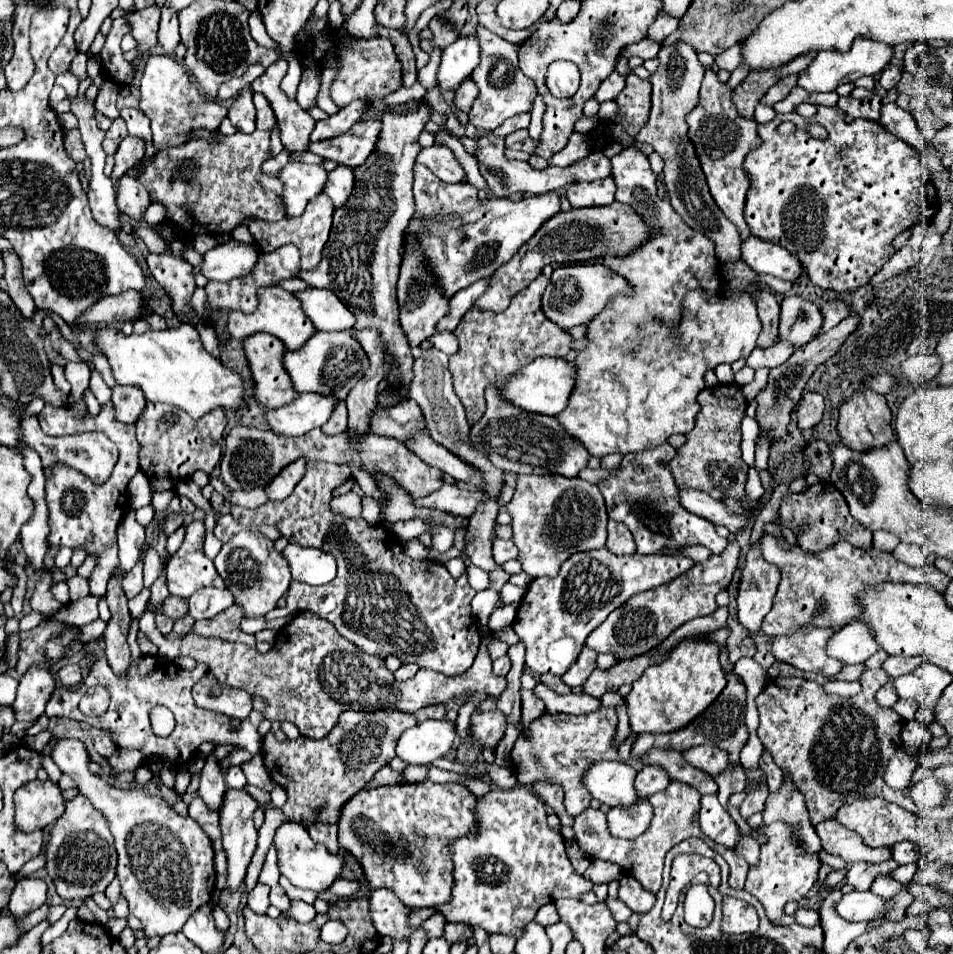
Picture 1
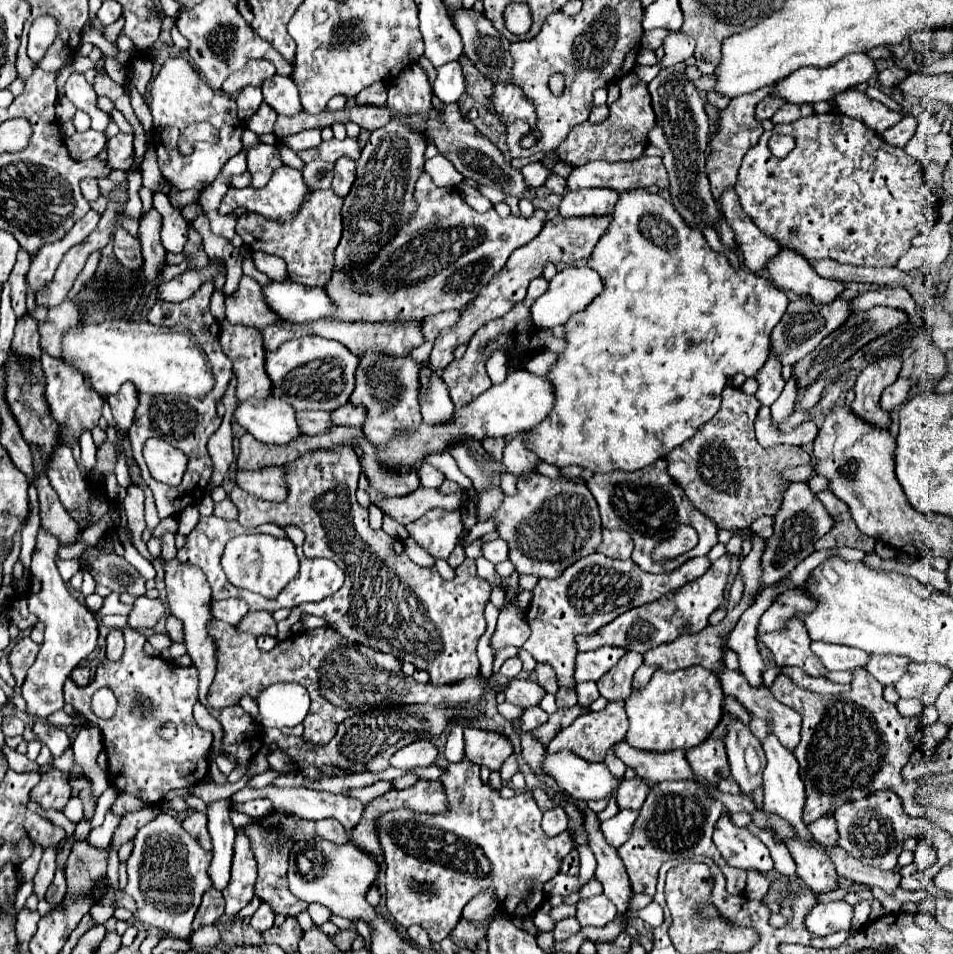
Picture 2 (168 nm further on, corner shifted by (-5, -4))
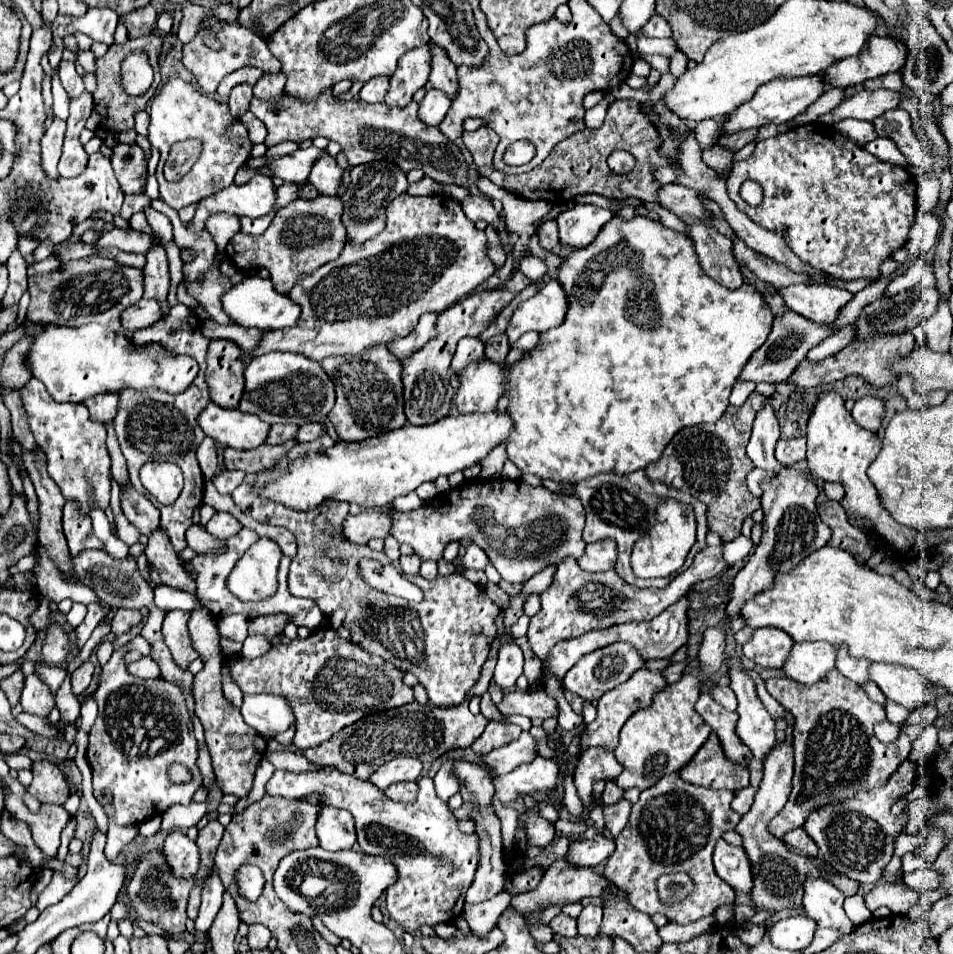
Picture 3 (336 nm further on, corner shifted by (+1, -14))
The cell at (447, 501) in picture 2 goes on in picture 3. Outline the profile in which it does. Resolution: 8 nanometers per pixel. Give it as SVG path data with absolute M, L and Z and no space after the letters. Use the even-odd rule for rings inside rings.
M394 508L362 510L358 516L348 516L344 522L344 536L352 542L366 544L370 538L386 538L392 526Z

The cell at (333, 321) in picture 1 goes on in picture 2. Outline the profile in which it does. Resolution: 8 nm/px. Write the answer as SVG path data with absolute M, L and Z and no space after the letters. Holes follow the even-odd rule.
M292 280L262 286L262 296L274 314L296 324L326 318L336 308L322 288L306 288Z

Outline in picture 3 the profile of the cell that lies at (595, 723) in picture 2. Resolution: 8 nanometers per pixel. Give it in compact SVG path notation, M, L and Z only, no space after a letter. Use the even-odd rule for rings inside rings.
M638 670L636 674L632 674L632 678L628 682L624 682L624 686L616 686L616 690L610 690L608 694L604 694L598 700L598 716L592 724L586 726L586 730L580 734L580 752L590 748L590 746L602 746L606 750L614 750L618 746L618 734L620 728L624 726L624 722L640 708L650 706L652 696L656 694L656 690L664 688L666 682L662 678L660 672L650 672L650 670Z

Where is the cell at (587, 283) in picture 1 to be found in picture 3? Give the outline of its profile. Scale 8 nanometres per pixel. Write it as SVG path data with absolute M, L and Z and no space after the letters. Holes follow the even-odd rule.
M550 280L534 298L522 302L506 330L508 342L516 342L526 332L542 332L560 326L568 312L568 296L558 280Z

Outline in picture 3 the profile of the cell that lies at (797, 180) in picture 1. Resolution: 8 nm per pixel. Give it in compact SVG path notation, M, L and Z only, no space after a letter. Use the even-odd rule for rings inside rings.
M796 126L786 134L758 142L756 150L746 160L734 164L730 178L734 178L734 184L726 188L738 210L744 210L744 214L748 214L758 226L782 232L790 250L800 260L840 280L878 280L880 264L892 258L892 254L908 242L912 222L916 220L918 186L914 176L906 168L880 162L866 148L856 146L850 138L824 126ZM742 178L754 180L762 186L764 200L760 206L750 206L742 200L740 186L746 182Z

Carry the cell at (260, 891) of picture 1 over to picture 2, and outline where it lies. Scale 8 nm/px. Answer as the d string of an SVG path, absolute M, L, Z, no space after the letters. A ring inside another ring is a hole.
M260 904L260 908L256 910L256 914L250 918L250 924L258 932L264 932L264 930L272 928L274 926L274 912L270 912L270 906L268 904Z

